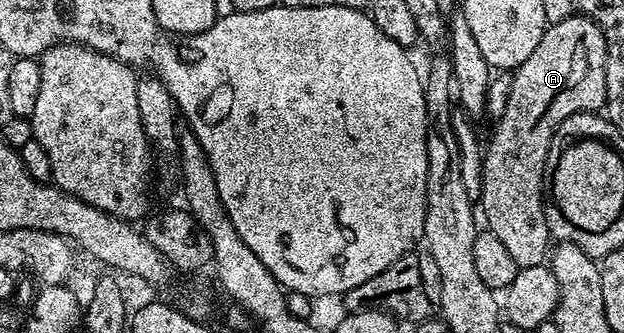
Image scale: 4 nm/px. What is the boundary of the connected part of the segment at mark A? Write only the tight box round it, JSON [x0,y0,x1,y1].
[479,16,607,270]

